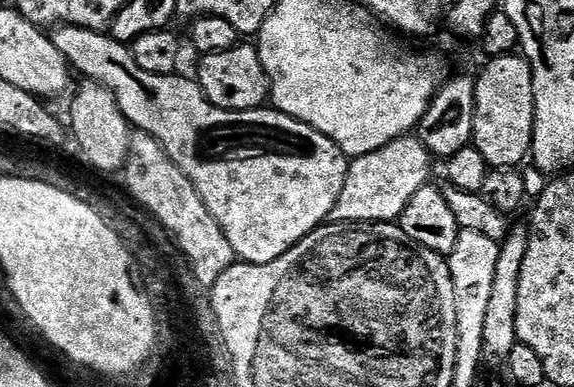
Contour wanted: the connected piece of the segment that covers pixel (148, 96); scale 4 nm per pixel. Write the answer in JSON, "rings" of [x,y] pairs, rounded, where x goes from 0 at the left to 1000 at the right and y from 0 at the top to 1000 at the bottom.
{"rings":[[[103,67],[87,96],[92,119],[106,129],[118,168],[139,199],[179,217],[195,238],[230,333],[256,341],[282,372],[293,408],[326,452],[329,470],[336,470],[364,553],[371,553],[375,571],[389,587],[399,636],[406,636],[422,680],[467,682],[502,659],[557,587],[554,579],[563,566],[568,571],[575,561],[601,481],[608,408],[566,346],[545,336],[545,326],[495,289],[481,289],[472,274],[432,289],[385,284],[366,269],[338,204],[324,207],[317,191],[275,196],[246,181],[246,171],[232,160],[226,121],[204,109],[192,88]]]}

